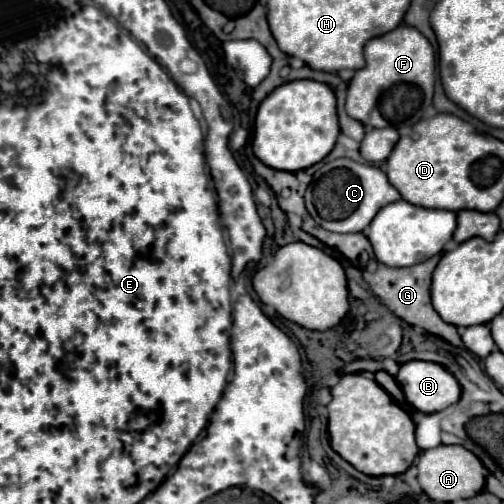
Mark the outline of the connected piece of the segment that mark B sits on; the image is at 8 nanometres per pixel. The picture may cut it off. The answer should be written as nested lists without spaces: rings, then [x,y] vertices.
[[[411,360],[401,364],[397,382],[407,402],[423,414],[445,410],[461,398],[461,386],[455,376],[435,362]]]

